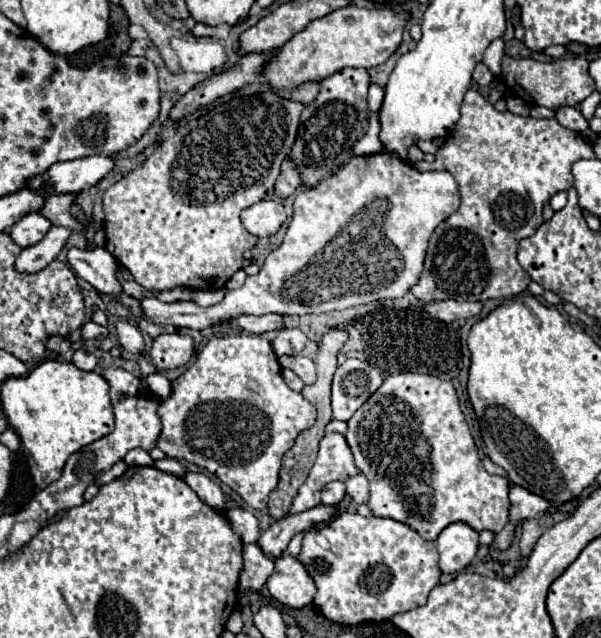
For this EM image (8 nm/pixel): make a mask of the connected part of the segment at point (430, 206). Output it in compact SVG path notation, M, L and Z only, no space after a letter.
M388 153L352 157L336 175L296 195L294 215L282 245L266 257L262 269L256 275L248 277L240 289L228 291L226 297L212 307L200 307L196 303L162 303L156 297L144 297L138 299L142 315L148 323L156 325L204 329L242 313L306 315L348 309L380 299L400 299L420 279L432 231L438 227L438 223L450 217L458 209L458 205L458 185L446 171L420 173L410 163L398 161Z

